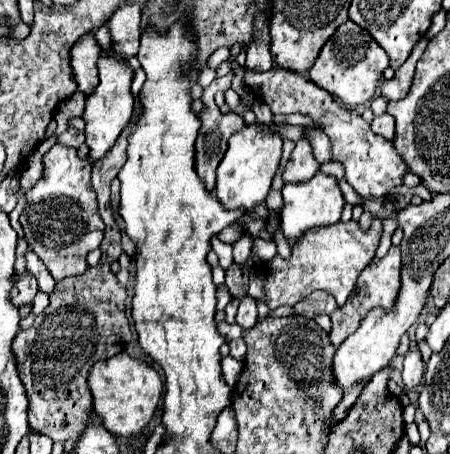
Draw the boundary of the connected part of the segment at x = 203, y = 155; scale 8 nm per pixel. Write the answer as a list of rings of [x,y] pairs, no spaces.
[[[230,72],[230,74],[226,74],[226,76],[220,76],[220,78],[213,80],[212,84],[210,84],[210,86],[204,90],[204,94],[202,94],[202,102],[204,102],[206,108],[200,112],[202,128],[200,128],[200,134],[198,134],[198,140],[196,140],[196,172],[198,172],[198,176],[204,180],[204,184],[206,184],[210,190],[214,190],[214,184],[216,184],[216,174],[214,174],[214,172],[216,172],[216,168],[218,168],[218,164],[220,164],[224,152],[226,152],[228,138],[230,138],[234,132],[238,132],[238,130],[242,130],[242,128],[246,126],[246,122],[244,122],[242,116],[222,114],[214,101],[214,93],[217,91],[225,92],[231,88],[232,80],[234,80],[234,72]]]

